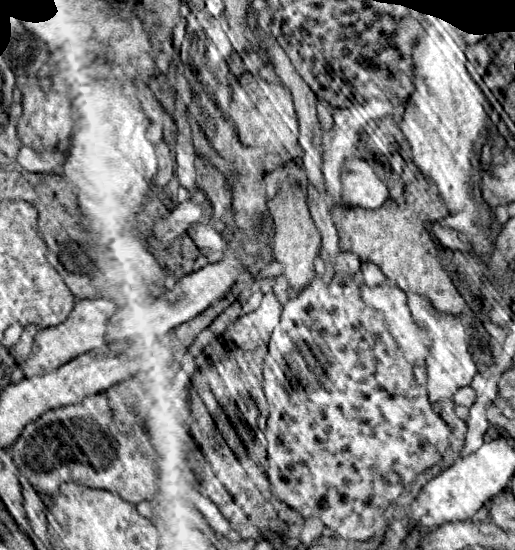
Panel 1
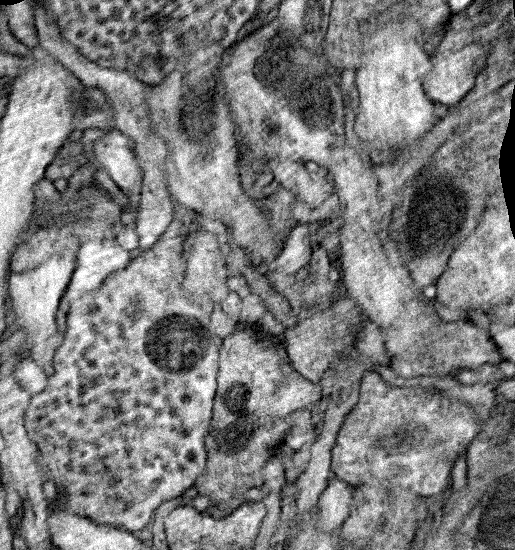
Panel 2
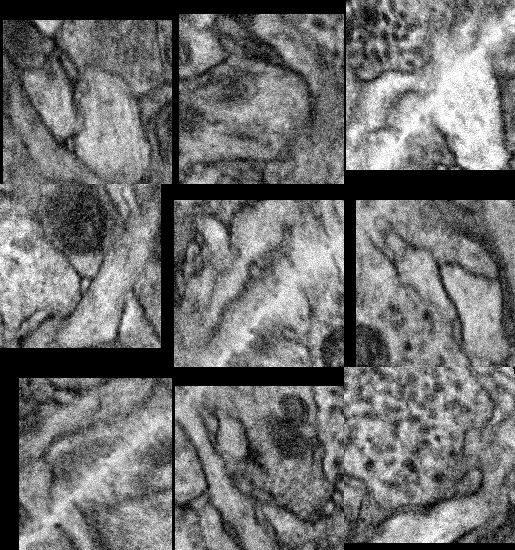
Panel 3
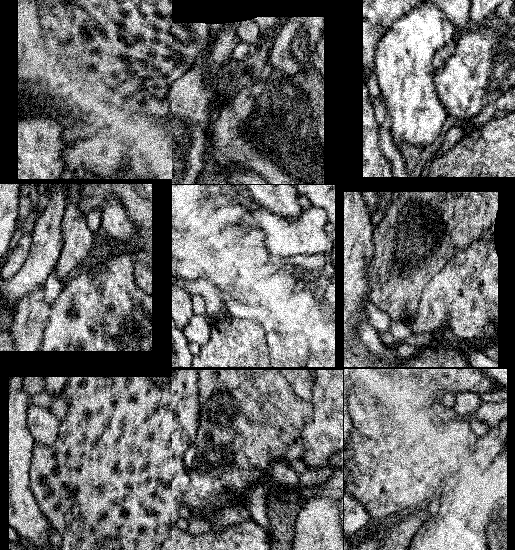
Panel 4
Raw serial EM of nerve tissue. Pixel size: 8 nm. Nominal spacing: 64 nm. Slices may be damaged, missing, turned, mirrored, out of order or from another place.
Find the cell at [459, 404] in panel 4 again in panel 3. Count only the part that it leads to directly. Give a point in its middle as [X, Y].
[43, 392]

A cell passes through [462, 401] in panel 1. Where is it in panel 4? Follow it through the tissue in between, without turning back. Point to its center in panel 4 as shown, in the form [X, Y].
[44, 428]

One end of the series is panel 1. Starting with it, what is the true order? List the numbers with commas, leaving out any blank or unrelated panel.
1, 3, 2, 4

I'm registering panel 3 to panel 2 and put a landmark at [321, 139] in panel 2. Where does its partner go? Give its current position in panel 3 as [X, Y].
[186, 147]

